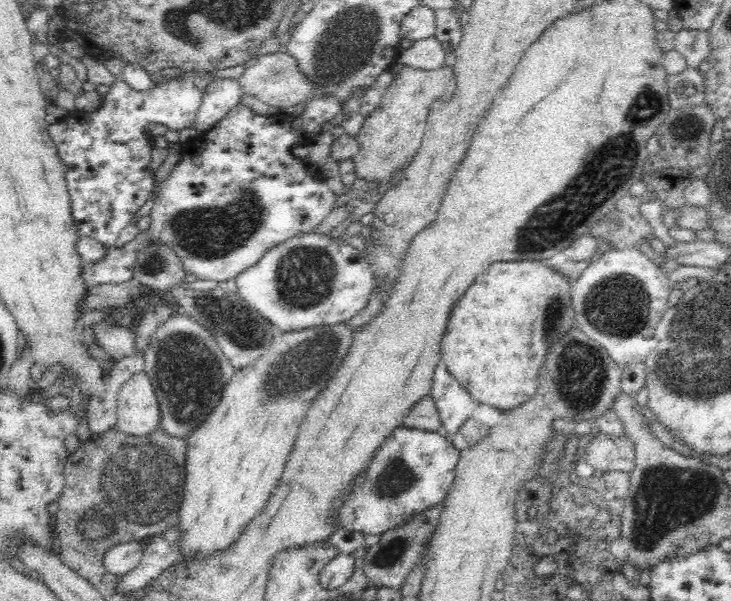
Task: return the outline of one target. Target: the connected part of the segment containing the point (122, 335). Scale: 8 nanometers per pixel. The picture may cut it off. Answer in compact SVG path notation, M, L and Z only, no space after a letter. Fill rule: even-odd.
M96 322L90 326L94 330L97 343L114 361L122 360L124 356L132 356L136 352L134 333L128 328L106 325Z

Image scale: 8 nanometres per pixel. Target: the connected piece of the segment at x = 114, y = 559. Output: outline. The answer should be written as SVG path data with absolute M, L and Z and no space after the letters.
M130 540L129 542L114 545L104 556L103 568L106 572L117 575L119 578L134 570L144 554L145 542Z

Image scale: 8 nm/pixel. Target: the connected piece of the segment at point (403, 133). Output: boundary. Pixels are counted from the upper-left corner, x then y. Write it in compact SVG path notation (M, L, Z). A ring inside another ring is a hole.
M446 65L437 70L404 66L388 87L380 106L363 120L360 132L355 136L359 149L351 159L356 169L356 177L370 184L378 182L377 192L383 195L390 188L394 176L411 164L423 139L430 106L436 100L450 101L456 85L454 70Z

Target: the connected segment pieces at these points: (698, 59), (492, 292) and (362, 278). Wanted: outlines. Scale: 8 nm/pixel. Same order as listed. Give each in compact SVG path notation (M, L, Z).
M682 29L676 33L674 51L682 55L686 67L699 68L703 61L710 56L710 37L706 31Z
M542 260L495 262L474 280L454 306L454 312L450 312L446 334L442 336L442 360L474 401L508 411L536 392L538 368L548 346L574 327L576 315L571 307L571 284L572 280L548 268Z
M311 231L306 232L306 234L300 234L300 236L292 236L286 240L286 242L281 242L278 246L270 248L254 266L250 266L250 268L246 268L244 272L240 272L235 278L235 283L237 284L238 295L247 302L247 305L250 308L266 318L274 328L279 328L282 332L296 332L314 326L334 326L334 324L350 321L355 315L358 315L363 310L366 304L368 304L375 286L374 278L375 276L373 275L372 267L363 251L346 244L346 241L342 236L339 238L331 238L326 235L326 233L321 235L320 233Z

